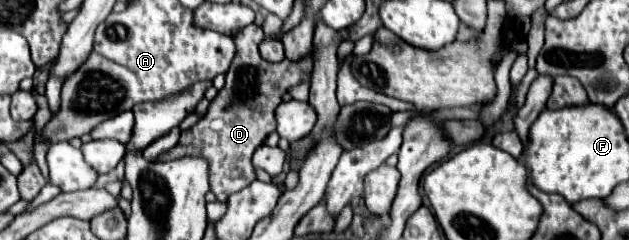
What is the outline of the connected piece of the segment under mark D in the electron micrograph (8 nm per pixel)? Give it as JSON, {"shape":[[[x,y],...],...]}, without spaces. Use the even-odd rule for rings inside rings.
{"shape":[[[257,25],[241,29],[241,33],[233,37],[233,41],[237,45],[237,53],[233,65],[225,73],[225,87],[211,101],[205,117],[201,117],[201,121],[195,123],[191,129],[181,131],[177,149],[171,149],[161,159],[167,161],[185,155],[205,157],[209,161],[211,191],[217,195],[217,201],[227,201],[231,193],[237,193],[237,189],[243,189],[251,181],[255,181],[251,157],[255,149],[263,145],[267,135],[273,133],[277,127],[275,109],[281,103],[281,95],[289,87],[307,81],[311,73],[311,57],[299,63],[283,59],[277,65],[269,65],[265,59],[261,59],[259,43],[263,41],[263,29]]]}

